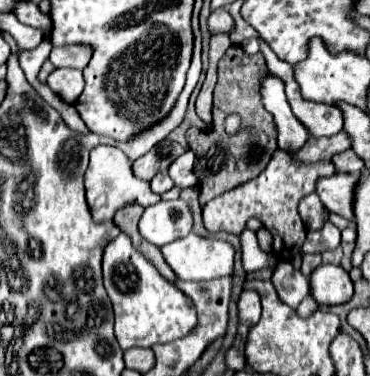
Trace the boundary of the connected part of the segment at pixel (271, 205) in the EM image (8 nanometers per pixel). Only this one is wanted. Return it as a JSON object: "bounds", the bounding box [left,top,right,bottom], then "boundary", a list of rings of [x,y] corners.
{"bounds":[203,149,335,259],"boundary":[[[277,149],[273,153],[273,159],[269,161],[269,165],[265,167],[265,171],[247,181],[247,183],[241,183],[237,185],[235,189],[211,199],[205,207],[203,207],[203,221],[205,221],[205,227],[207,231],[229,231],[229,233],[243,233],[245,227],[247,227],[247,221],[251,217],[257,217],[263,221],[263,225],[271,231],[273,235],[273,251],[279,259],[293,259],[303,241],[305,241],[305,225],[299,217],[299,211],[297,211],[297,205],[299,201],[313,193],[315,191],[315,183],[317,179],[321,177],[331,177],[335,175],[335,165],[331,161],[317,161],[317,163],[303,163],[303,161],[297,161],[293,157],[289,157],[289,153]]]}

